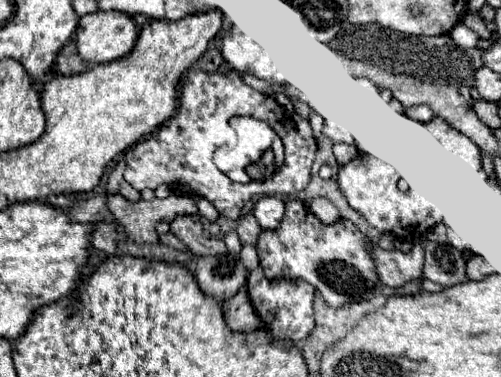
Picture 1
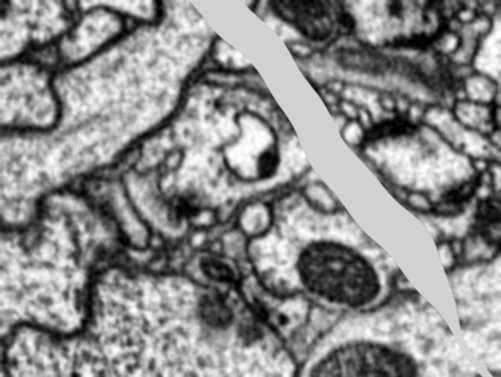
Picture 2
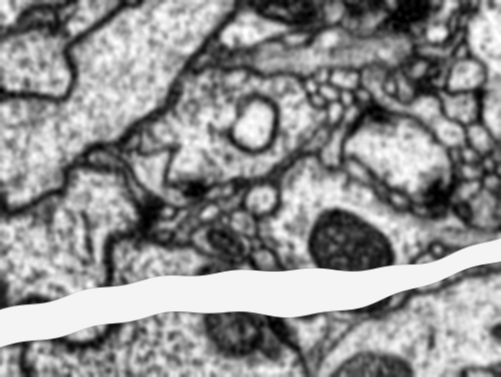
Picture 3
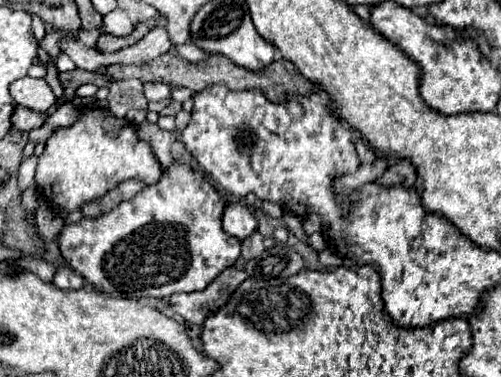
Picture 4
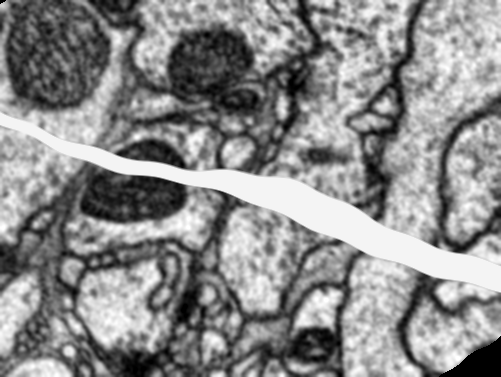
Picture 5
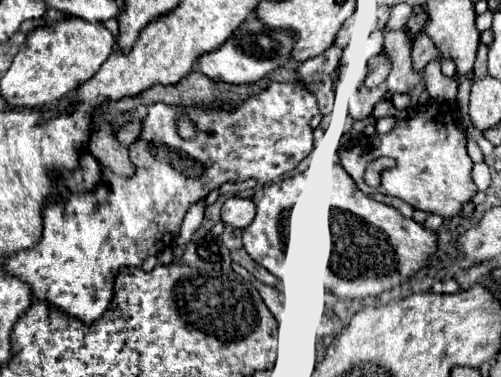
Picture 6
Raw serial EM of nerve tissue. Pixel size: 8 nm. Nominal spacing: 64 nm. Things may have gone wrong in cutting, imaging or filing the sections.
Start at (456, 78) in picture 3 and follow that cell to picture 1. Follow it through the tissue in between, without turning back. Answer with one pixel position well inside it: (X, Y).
(492, 87)

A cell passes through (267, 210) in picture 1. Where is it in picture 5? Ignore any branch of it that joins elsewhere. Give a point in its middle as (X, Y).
(234, 153)

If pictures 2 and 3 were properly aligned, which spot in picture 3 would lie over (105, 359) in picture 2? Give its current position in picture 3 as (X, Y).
(121, 368)

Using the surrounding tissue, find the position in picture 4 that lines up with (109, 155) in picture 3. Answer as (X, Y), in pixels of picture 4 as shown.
(388, 170)

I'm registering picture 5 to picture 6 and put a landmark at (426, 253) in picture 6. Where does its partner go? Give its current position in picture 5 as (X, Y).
(77, 232)

